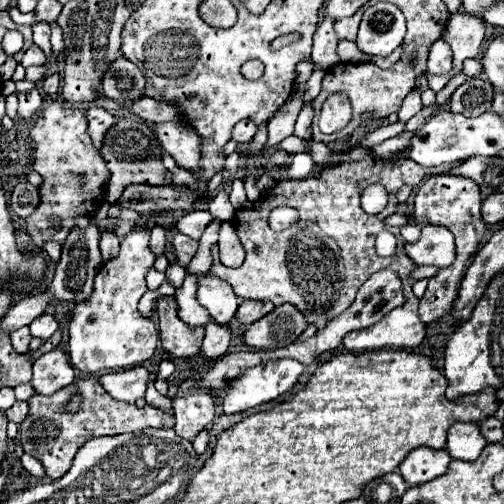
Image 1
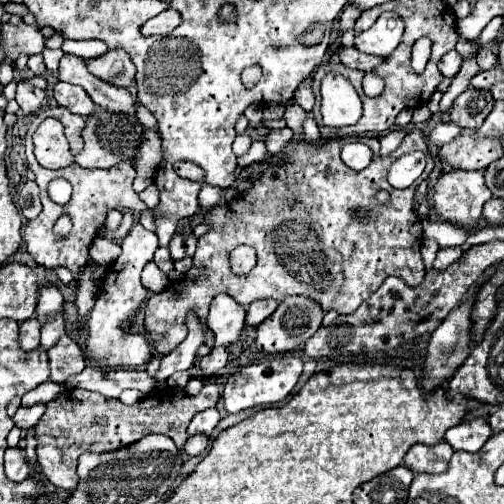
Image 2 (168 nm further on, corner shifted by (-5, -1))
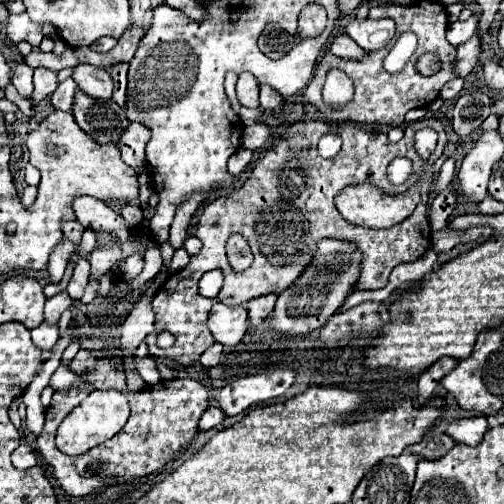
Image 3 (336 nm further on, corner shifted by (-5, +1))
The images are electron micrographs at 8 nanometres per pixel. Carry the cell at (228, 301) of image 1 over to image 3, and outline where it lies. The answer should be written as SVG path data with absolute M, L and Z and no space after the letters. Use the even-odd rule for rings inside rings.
M219 302L211 308L207 326L219 344L235 346L247 330L247 310L243 306L225 306Z

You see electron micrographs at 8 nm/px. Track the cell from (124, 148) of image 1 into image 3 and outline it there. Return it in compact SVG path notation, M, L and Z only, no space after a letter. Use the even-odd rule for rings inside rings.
M77 90L73 102L73 116L77 124L101 144L117 142L129 126L121 106L117 106L113 100L95 100L81 90Z

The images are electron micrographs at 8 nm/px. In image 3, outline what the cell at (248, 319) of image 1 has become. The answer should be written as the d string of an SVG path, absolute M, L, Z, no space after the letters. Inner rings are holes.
M265 294L259 298L253 298L247 302L247 310L249 310L249 322L251 326L259 326L263 320L269 318L269 314L273 312L277 294Z

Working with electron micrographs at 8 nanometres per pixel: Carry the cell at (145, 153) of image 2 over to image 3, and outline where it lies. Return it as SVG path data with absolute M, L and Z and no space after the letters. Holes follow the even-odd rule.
M131 122L131 126L123 132L119 140L119 150L123 160L137 172L147 170L147 160L145 160L147 142L149 142L149 128L145 128L139 122Z

